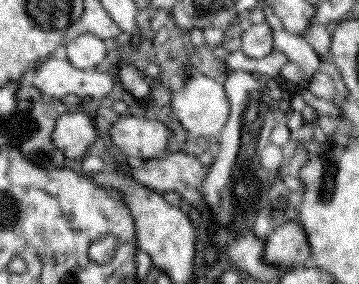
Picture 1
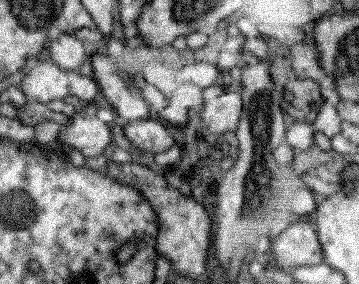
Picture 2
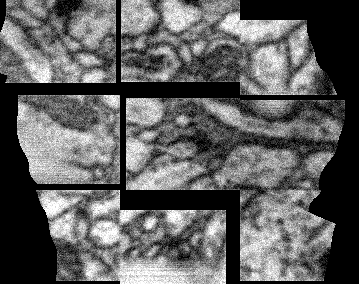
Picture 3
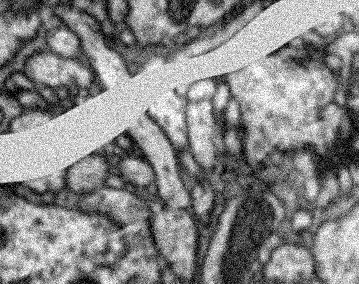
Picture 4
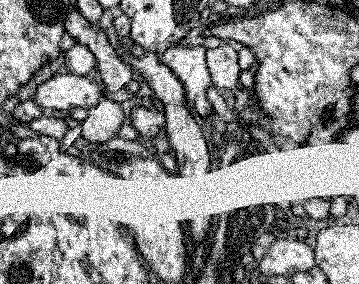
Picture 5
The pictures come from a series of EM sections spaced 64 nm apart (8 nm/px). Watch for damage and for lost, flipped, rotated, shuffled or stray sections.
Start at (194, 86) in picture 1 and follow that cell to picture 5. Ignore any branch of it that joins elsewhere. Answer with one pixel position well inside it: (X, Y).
(224, 72)

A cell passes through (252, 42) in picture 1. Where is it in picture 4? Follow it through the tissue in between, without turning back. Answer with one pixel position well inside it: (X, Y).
(221, 99)

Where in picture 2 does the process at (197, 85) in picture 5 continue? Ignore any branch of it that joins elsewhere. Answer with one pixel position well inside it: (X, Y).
(157, 75)

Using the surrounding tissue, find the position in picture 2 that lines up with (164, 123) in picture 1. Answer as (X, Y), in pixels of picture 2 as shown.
(185, 122)

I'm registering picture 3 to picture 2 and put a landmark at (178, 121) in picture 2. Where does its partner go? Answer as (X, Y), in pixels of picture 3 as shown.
(181, 169)

